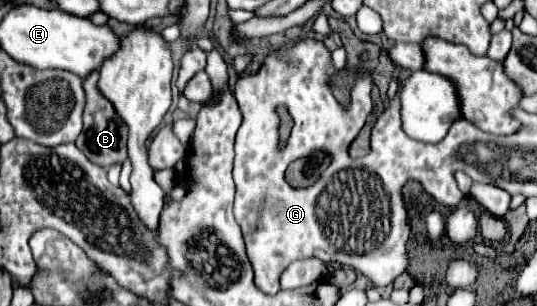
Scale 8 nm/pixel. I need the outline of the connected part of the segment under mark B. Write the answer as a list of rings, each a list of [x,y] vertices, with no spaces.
[[[95,72],[95,74],[91,74],[91,78],[83,80],[87,104],[85,104],[85,112],[83,112],[83,130],[75,144],[79,146],[79,150],[83,150],[83,154],[91,162],[95,162],[101,168],[109,168],[113,164],[123,164],[127,160],[127,126],[115,114],[113,106],[109,102],[105,102],[105,98],[99,94],[99,90],[95,86],[97,78],[99,78],[99,72]]]

